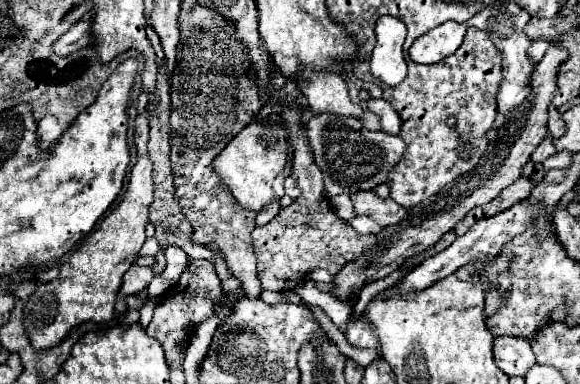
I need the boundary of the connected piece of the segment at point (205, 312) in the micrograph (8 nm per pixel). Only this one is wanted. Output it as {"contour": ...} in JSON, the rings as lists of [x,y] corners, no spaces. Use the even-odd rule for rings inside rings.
{"contour":[[[189,257],[187,269],[181,273],[179,281],[167,291],[167,295],[155,307],[153,319],[145,331],[149,337],[157,339],[163,345],[165,357],[171,363],[171,367],[179,367],[183,363],[185,349],[189,345],[189,337],[191,337],[195,325],[203,323],[205,319],[213,317],[213,315],[217,315],[221,321],[231,317],[231,307],[225,305],[223,295],[211,297],[211,293],[223,293],[219,287],[219,279],[215,277],[213,263],[207,259],[191,259]],[[181,343],[185,343],[185,347],[181,347]]]}

